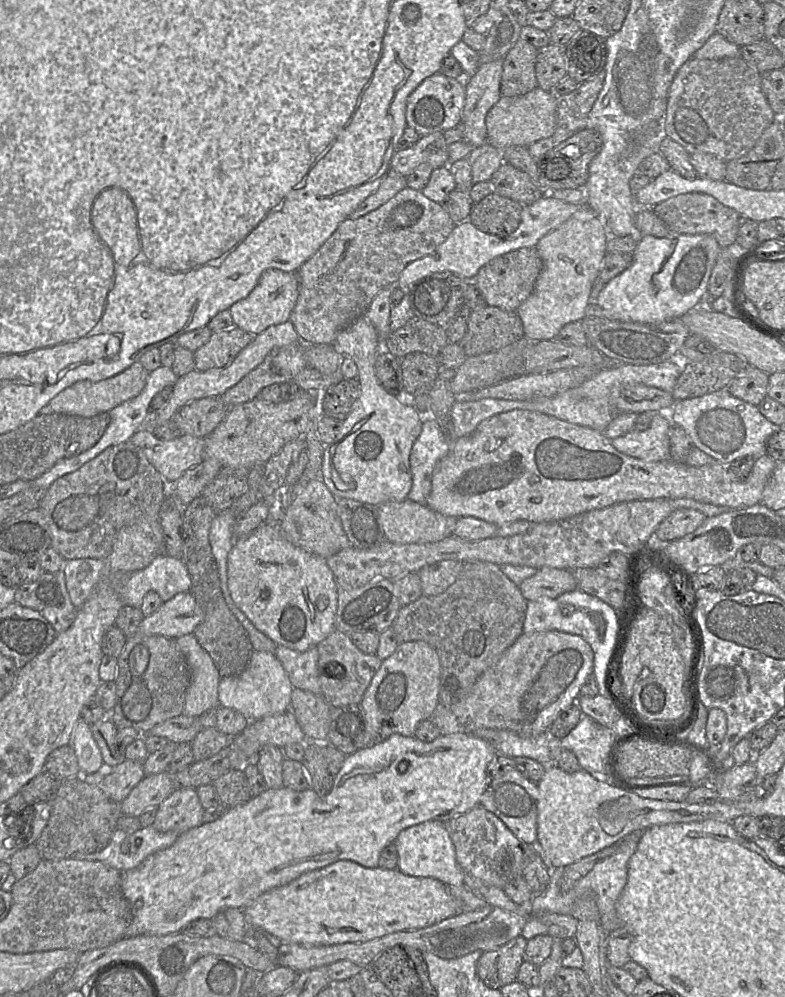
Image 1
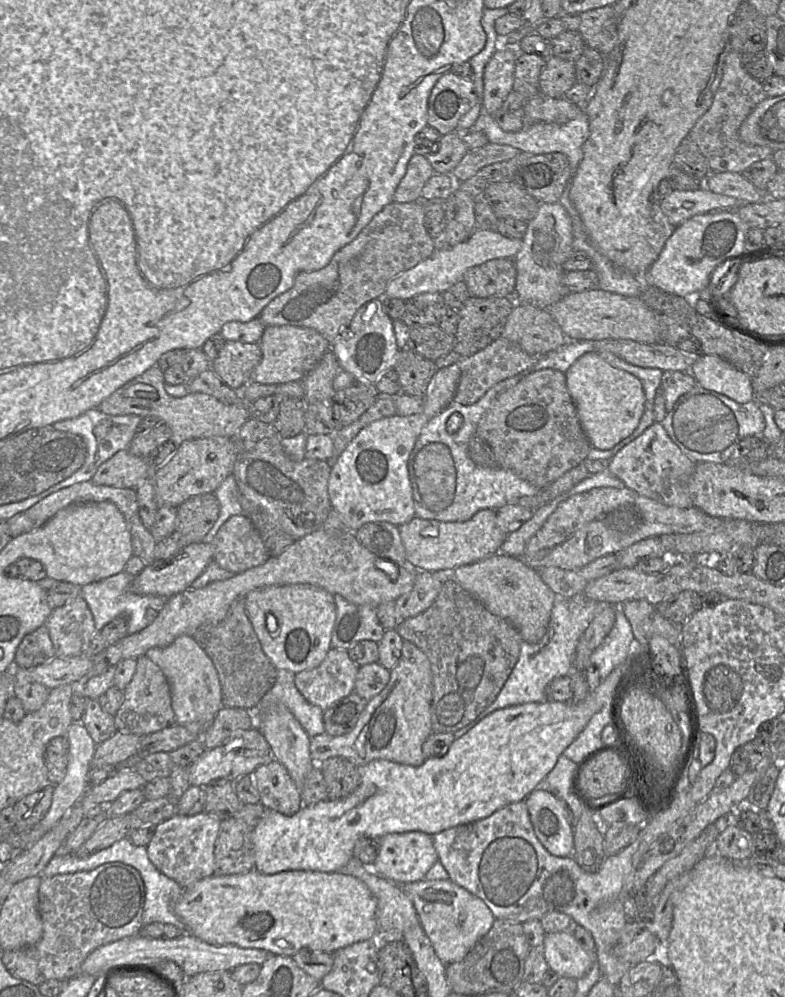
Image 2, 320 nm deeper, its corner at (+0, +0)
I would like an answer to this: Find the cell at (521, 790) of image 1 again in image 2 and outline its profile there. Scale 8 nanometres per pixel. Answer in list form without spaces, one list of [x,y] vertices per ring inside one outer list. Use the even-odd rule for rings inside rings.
[[[534,789],[524,801],[535,835],[543,847],[554,856],[573,858],[574,829],[567,820],[567,814],[560,799],[547,790]]]

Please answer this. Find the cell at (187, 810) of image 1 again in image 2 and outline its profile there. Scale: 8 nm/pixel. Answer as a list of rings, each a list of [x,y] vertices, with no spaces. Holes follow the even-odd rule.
[[[202,812],[194,816],[176,814],[158,824],[147,854],[155,867],[179,885],[189,887],[214,873],[214,848],[220,831],[221,821]]]

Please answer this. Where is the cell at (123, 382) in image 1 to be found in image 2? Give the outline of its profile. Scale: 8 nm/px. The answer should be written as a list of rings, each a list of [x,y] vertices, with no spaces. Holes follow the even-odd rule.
[[[153,366],[117,389],[102,401],[97,409],[108,415],[156,418],[171,428],[171,441],[177,445],[197,438],[235,437],[250,418],[249,404],[244,400],[235,404],[225,404],[211,395],[191,392],[184,397],[173,397],[165,391],[165,384],[164,370]]]

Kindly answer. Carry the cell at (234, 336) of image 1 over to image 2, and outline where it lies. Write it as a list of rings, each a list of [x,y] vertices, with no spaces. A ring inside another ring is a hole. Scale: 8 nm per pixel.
[[[226,341],[210,369],[230,388],[241,391],[262,360],[258,343]]]

